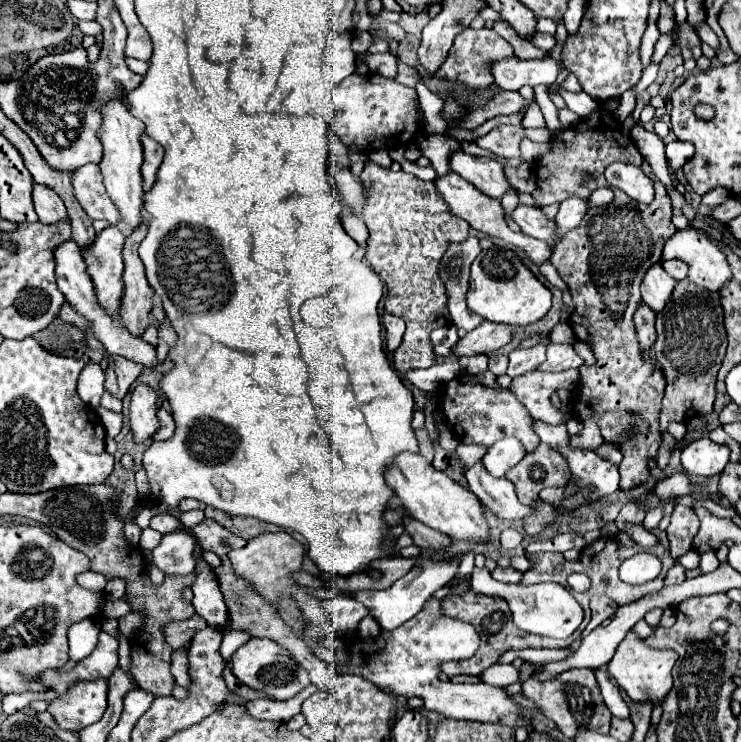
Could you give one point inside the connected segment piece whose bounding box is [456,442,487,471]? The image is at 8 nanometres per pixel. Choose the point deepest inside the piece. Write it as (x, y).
(469, 454)

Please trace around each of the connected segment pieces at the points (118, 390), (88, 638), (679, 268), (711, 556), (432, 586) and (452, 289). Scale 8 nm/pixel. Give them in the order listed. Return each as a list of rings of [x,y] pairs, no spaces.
[[[108,356],[110,364],[108,364],[108,372],[106,372],[106,392],[110,392],[116,398],[124,398],[130,384],[138,378],[138,374],[144,370],[142,364],[132,362],[124,356]]]
[[[84,618],[68,630],[68,640],[70,640],[70,658],[62,666],[62,672],[68,672],[78,664],[78,660],[90,656],[90,652],[98,644],[98,634],[100,634],[100,624],[92,618]]]
[[[666,260],[666,262],[662,262],[662,268],[676,280],[686,278],[686,274],[688,274],[688,264],[684,264],[682,260]]]
[[[704,552],[700,556],[700,570],[702,572],[714,572],[718,566],[720,566],[720,562],[716,558],[716,552]]]
[[[426,558],[418,566],[414,566],[406,576],[402,576],[400,580],[396,580],[390,588],[386,588],[386,590],[360,590],[360,592],[354,592],[352,596],[370,610],[370,616],[384,630],[394,630],[394,628],[402,626],[406,620],[414,618],[422,610],[422,606],[426,604],[426,600],[456,574],[458,564],[460,564],[460,560],[434,562],[432,558]]]
[[[470,236],[462,244],[450,244],[448,252],[444,252],[440,260],[440,280],[446,288],[448,310],[456,328],[474,330],[484,320],[468,310],[466,292],[468,292],[468,276],[474,258],[480,254],[478,238]]]

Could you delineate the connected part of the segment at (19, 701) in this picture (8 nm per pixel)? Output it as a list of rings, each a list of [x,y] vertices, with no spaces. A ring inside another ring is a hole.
[[[48,690],[44,693],[6,694],[2,700],[2,710],[4,710],[4,714],[14,714],[14,712],[26,708],[32,700],[44,700],[49,703],[57,697],[58,695],[54,690]]]

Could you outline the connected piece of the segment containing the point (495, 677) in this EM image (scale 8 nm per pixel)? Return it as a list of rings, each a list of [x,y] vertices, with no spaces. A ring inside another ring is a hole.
[[[492,664],[478,674],[480,682],[490,686],[510,686],[520,682],[520,668],[512,664]]]

